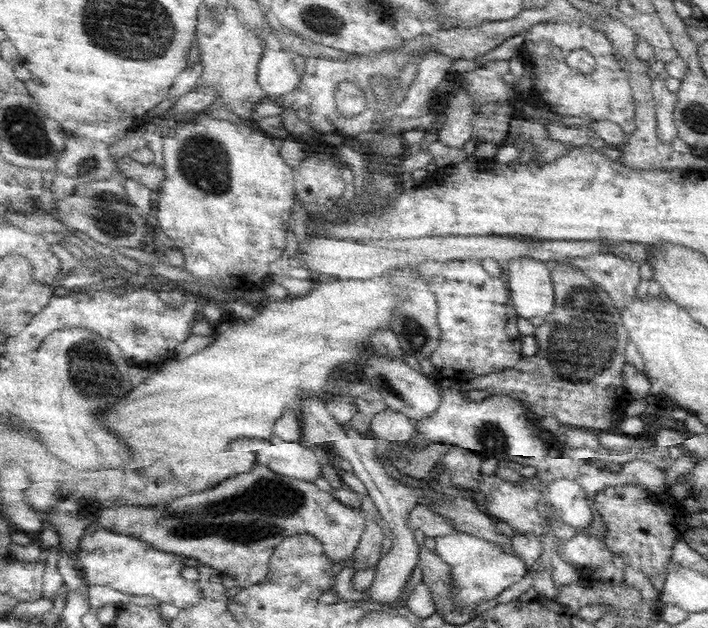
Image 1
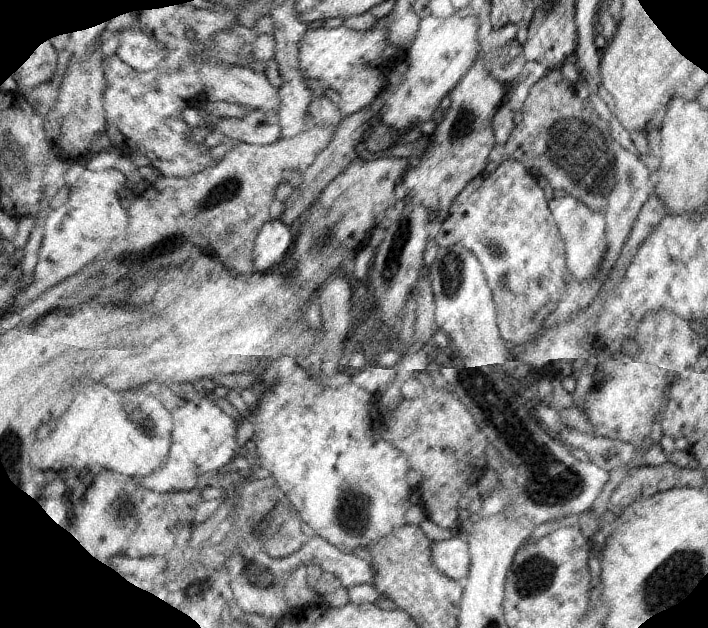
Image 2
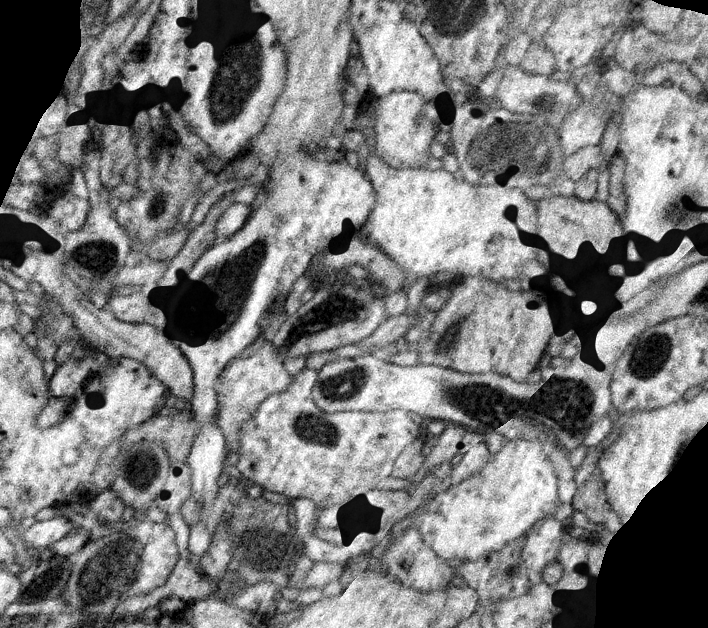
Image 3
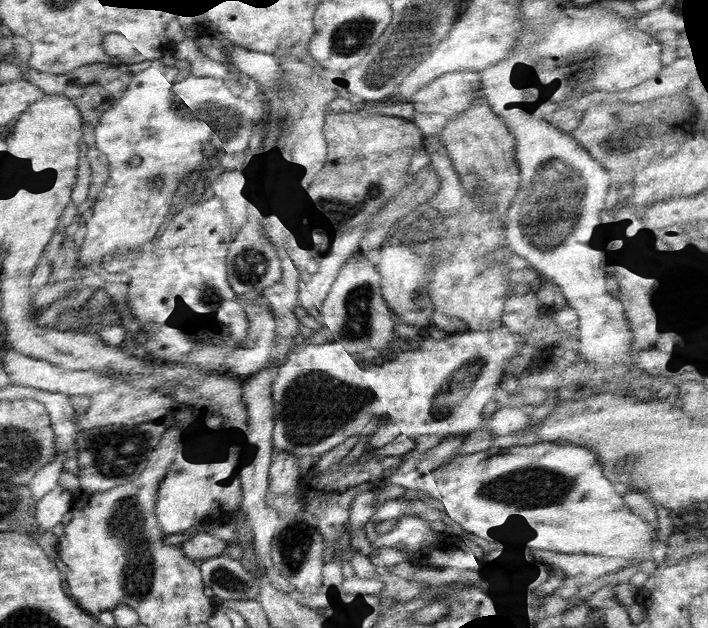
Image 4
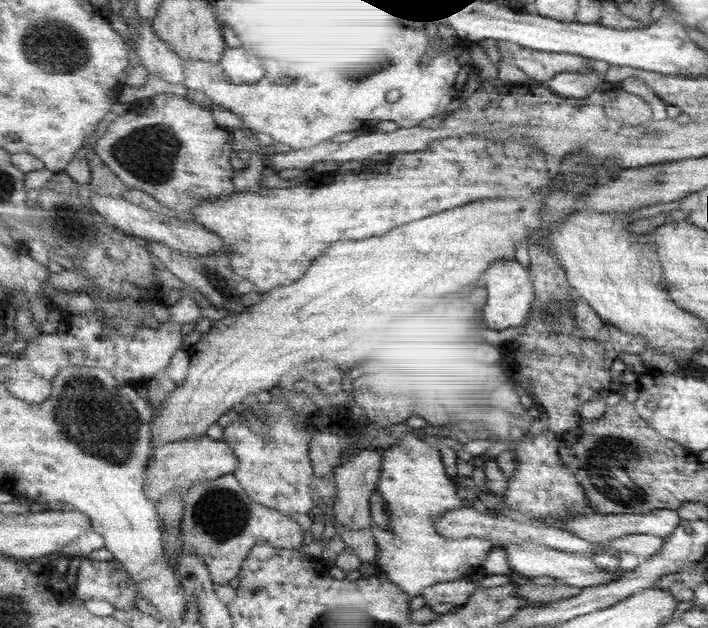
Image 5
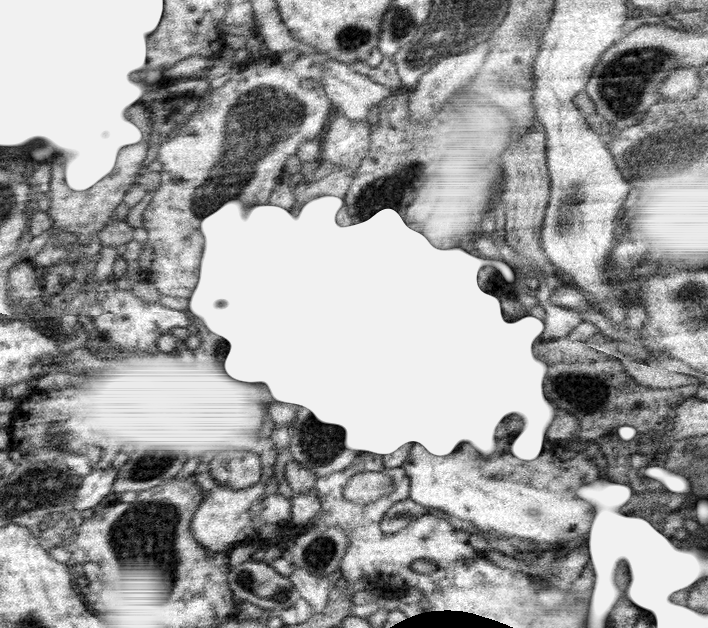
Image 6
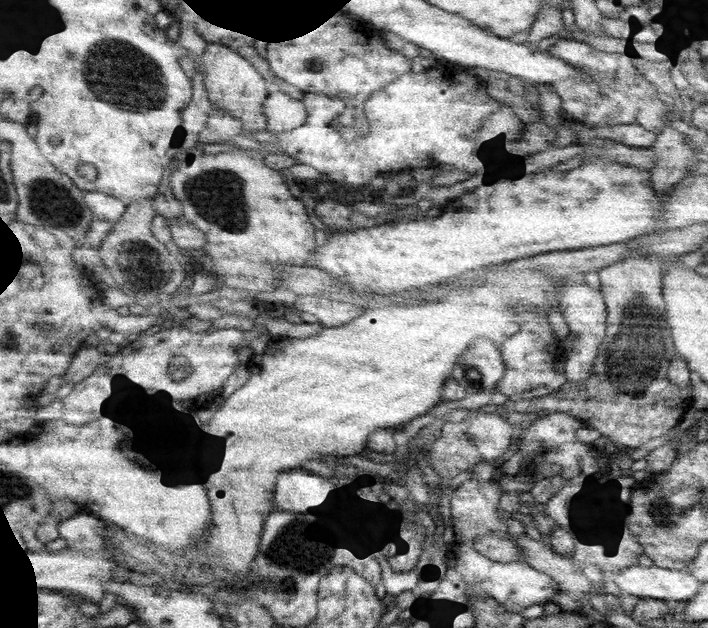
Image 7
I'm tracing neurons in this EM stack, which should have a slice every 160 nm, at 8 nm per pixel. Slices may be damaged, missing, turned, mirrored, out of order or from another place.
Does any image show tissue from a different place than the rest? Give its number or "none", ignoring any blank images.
none

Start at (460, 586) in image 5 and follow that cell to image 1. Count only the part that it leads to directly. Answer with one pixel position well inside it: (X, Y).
(436, 574)

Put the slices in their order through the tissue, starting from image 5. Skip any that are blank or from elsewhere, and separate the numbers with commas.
5, 7, 1, 2, 3, 4, 6

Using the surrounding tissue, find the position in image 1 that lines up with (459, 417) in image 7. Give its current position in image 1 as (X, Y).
(402, 390)

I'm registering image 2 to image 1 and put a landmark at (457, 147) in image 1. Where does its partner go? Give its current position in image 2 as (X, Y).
(580, 397)

